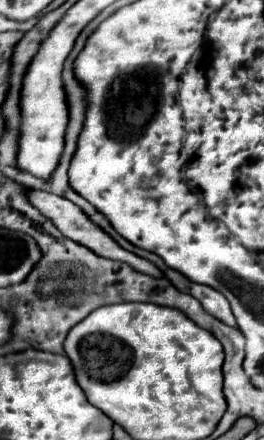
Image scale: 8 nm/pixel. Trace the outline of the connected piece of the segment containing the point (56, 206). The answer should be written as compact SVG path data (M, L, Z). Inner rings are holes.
M26 188L26 196L28 196L28 200L32 202L34 208L38 208L48 220L54 222L54 226L56 226L66 238L74 240L76 244L82 244L82 246L90 248L94 254L98 254L98 256L102 256L102 258L126 262L126 264L132 266L136 272L142 272L142 274L148 274L148 276L162 276L162 272L160 272L154 264L150 264L148 260L144 260L144 258L140 258L140 256L136 256L136 254L132 254L132 252L122 250L106 232L102 232L96 224L92 224L92 222L88 220L88 216L86 216L76 204L70 204L70 200L66 200L66 198L62 198L62 196L54 196L54 194L50 194L50 192L30 190L30 188Z

